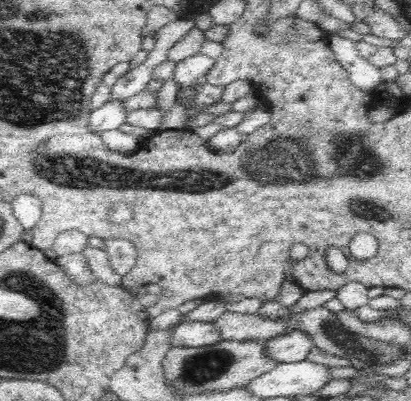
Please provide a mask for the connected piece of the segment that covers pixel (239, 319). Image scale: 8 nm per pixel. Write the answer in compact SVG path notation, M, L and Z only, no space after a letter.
M228 311L215 320L221 340L225 342L251 342L252 340L267 342L273 337L286 333L287 323L291 323L291 319L275 321L263 318L258 313L250 315Z

